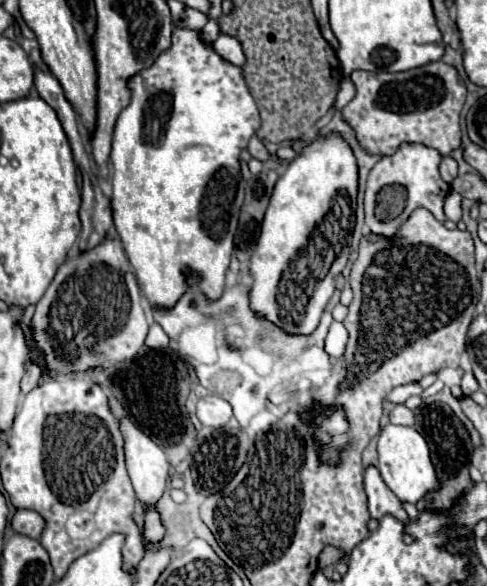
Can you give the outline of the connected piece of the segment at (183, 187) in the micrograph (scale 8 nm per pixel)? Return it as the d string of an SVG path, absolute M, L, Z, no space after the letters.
M176 27L172 33L172 47L168 51L164 51L164 55L160 55L160 59L148 71L142 71L140 75L136 75L136 79L130 79L128 85L132 87L132 99L130 99L128 107L124 107L124 111L118 115L118 121L114 127L114 139L112 139L110 161L112 161L112 189L114 189L114 193L112 193L110 205L112 205L114 227L122 239L122 245L124 245L124 251L130 259L130 265L134 267L140 291L152 309L172 309L180 301L180 297L192 289L188 285L188 275L196 273L200 277L196 287L210 301L216 301L222 297L222 291L224 291L226 271L228 271L230 255L234 249L234 233L236 233L236 225L238 225L240 207L244 201L244 179L240 175L240 151L248 145L248 139L260 127L260 115L258 115L256 103L254 103L246 83L244 83L240 67L230 65L224 59L220 59L214 53L214 49L202 41L198 31L176 29Z

